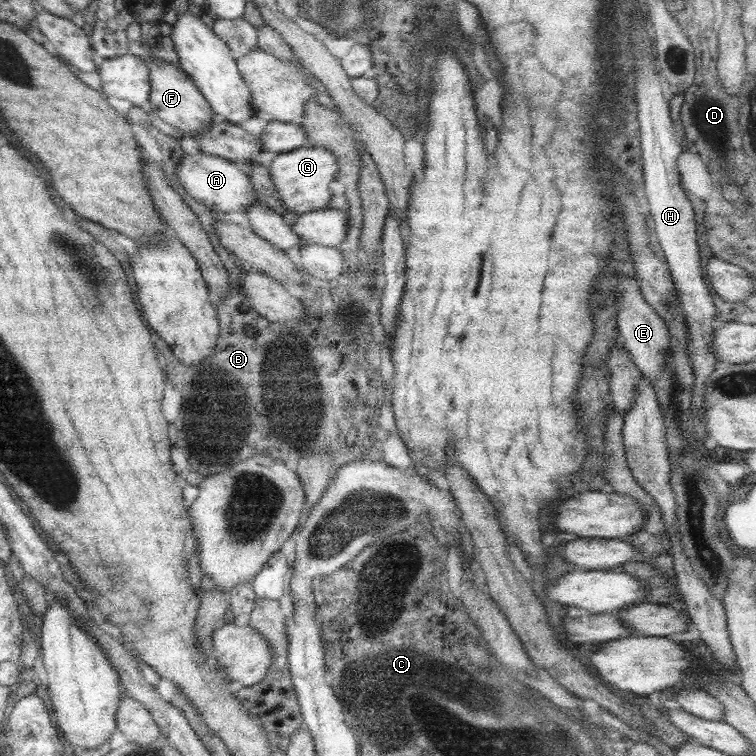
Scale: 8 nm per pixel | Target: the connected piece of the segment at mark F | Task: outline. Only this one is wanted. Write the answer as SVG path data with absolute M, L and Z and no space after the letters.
M152 55L143 62L149 71L150 112L153 112L159 120L163 120L165 124L169 124L171 128L175 128L183 137L191 137L195 132L201 132L211 122L212 110L187 74L178 66L171 66Z

